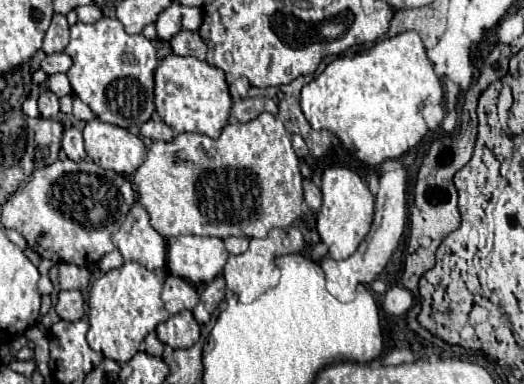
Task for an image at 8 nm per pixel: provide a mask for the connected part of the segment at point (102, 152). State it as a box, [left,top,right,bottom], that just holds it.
[83,119,145,175]

